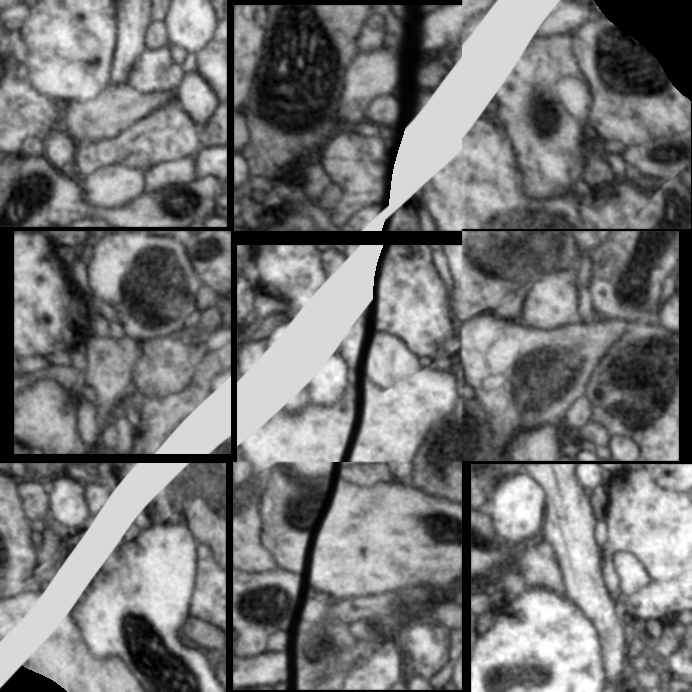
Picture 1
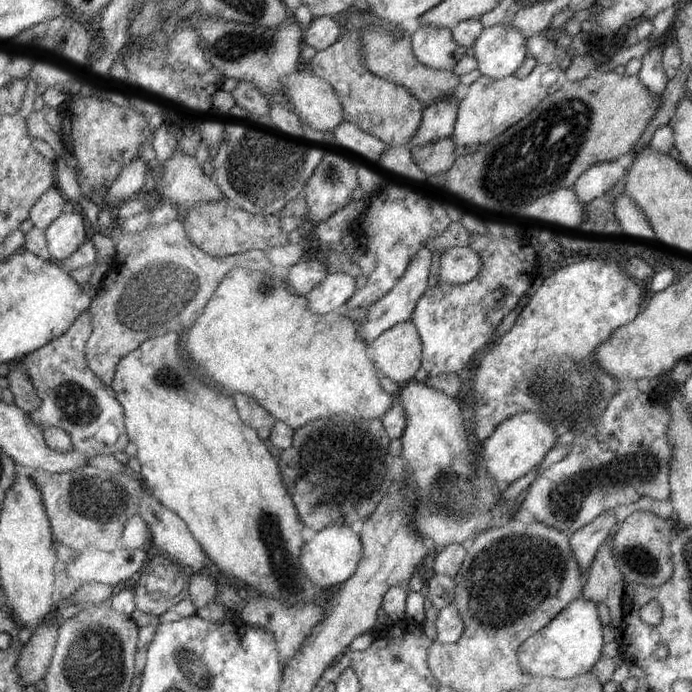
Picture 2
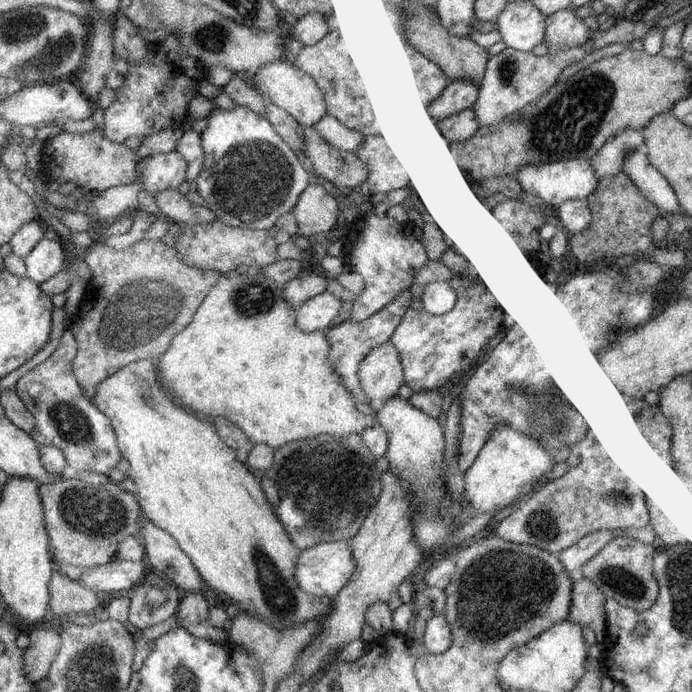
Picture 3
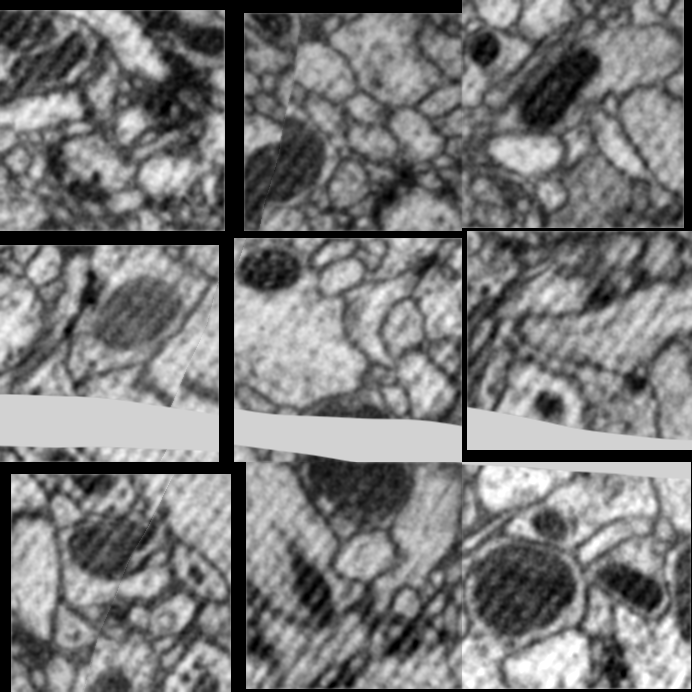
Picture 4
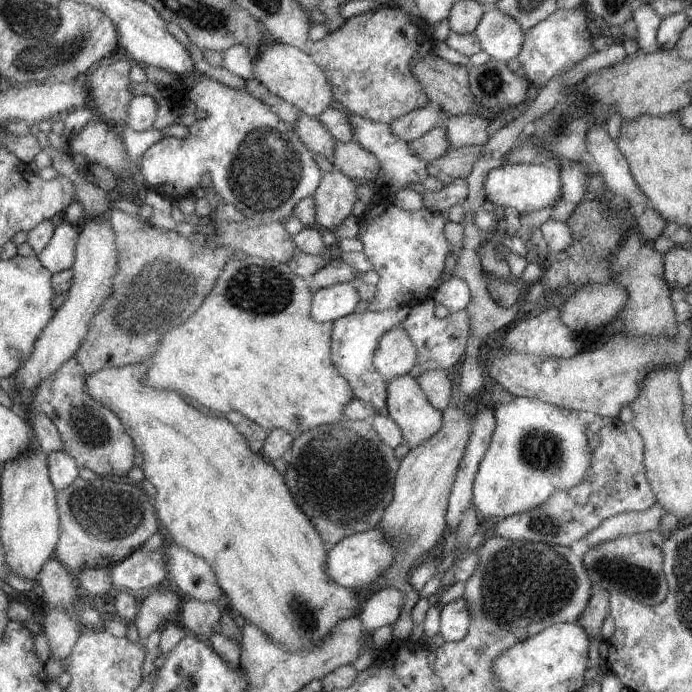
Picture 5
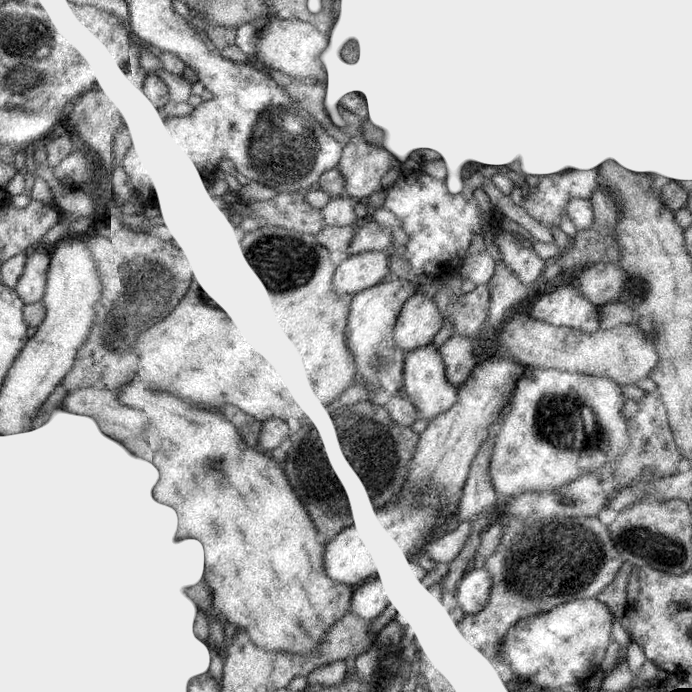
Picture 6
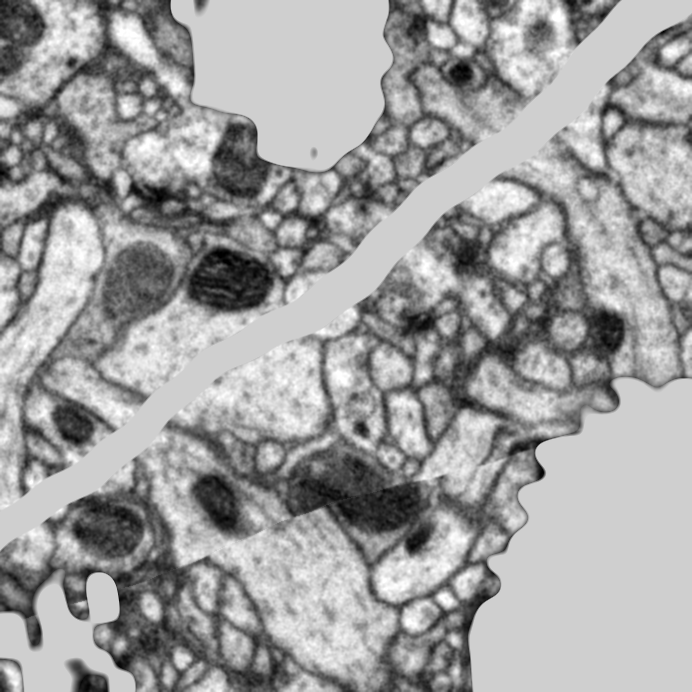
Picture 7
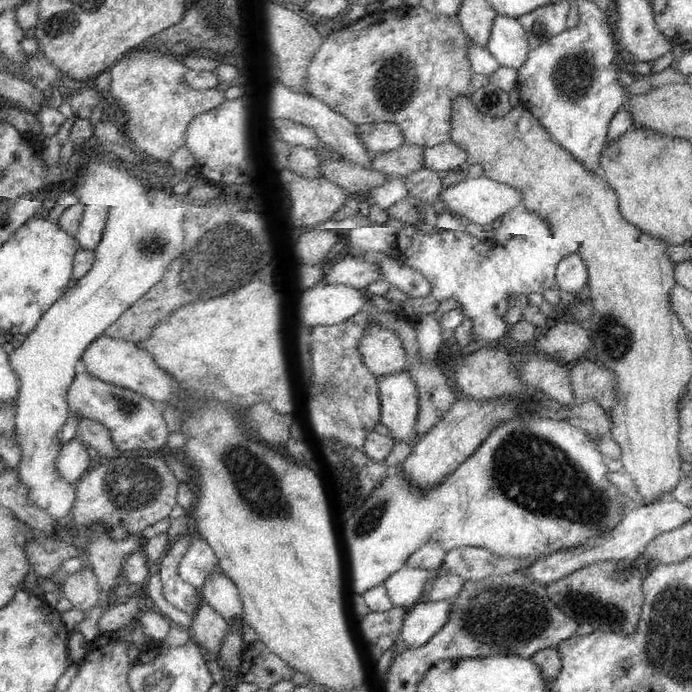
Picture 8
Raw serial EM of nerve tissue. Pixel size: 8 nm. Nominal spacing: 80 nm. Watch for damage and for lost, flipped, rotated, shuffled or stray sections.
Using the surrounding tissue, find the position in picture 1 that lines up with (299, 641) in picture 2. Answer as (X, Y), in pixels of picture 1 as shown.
(563, 575)

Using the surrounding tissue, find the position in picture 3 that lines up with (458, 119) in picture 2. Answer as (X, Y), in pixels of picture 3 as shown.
(483, 88)

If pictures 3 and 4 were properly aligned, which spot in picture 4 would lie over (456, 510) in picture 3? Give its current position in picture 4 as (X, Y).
(469, 505)

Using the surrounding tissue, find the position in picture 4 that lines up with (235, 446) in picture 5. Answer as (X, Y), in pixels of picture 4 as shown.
(241, 456)

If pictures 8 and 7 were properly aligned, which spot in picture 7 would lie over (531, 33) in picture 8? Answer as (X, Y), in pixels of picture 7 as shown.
(490, 2)

